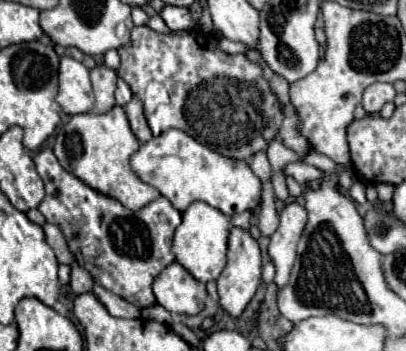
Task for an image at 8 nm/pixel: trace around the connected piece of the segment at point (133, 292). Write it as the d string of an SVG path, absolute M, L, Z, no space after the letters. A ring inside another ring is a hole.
M43 148L39 154L35 154L33 162L45 182L47 192L39 204L39 212L47 218L47 222L53 222L63 230L75 260L93 276L95 282L125 298L133 306L153 306L155 296L151 292L151 284L155 276L175 260L171 240L175 228L181 224L181 212L175 210L163 196L133 212L119 200L93 190L77 176L67 172L57 162L51 148Z

